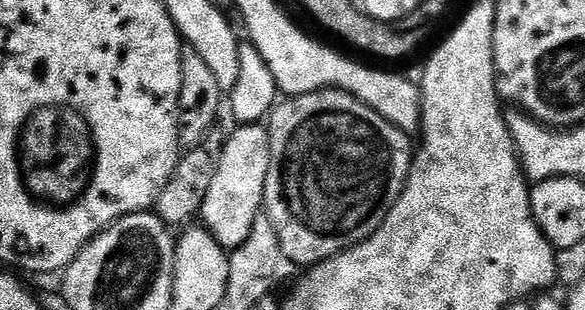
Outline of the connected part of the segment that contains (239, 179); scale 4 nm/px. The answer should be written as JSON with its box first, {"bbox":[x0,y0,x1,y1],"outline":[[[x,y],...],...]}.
{"bbox":[199,124,271,252],"outline":[[[241,124],[236,129],[233,135],[225,138],[215,181],[211,183],[199,215],[205,229],[210,230],[217,243],[229,252],[237,250],[239,244],[251,236],[251,224],[255,224],[265,205],[267,172],[271,168],[268,129],[261,124]]]}

